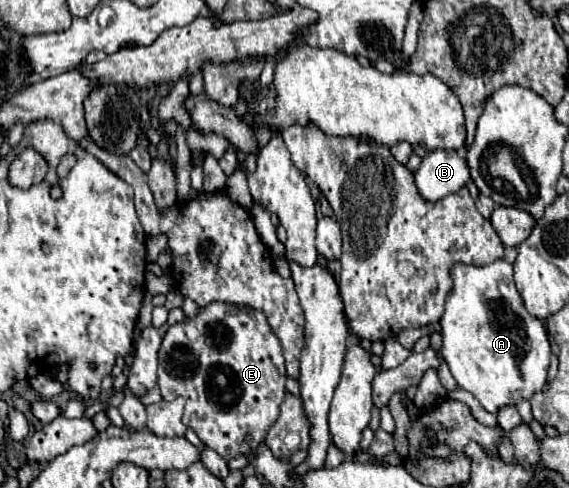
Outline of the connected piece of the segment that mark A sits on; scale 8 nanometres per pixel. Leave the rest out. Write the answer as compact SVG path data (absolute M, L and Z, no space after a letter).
M498 259L490 265L456 265L452 269L454 289L446 299L446 311L440 319L442 325L442 355L448 363L456 383L480 399L482 407L490 413L496 413L504 405L516 405L518 401L530 399L538 393L548 375L550 365L550 343L546 327L540 319L532 317L514 287L512 265L504 259Z

